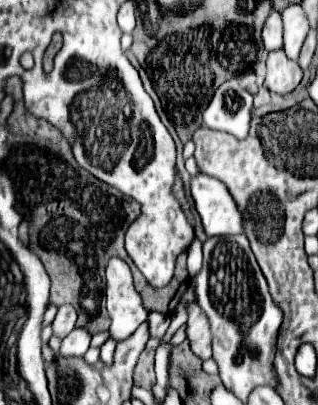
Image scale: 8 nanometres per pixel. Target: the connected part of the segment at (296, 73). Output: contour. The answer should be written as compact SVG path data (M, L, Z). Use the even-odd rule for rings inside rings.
M274 50L266 60L266 88L272 94L290 94L302 80L302 70L298 62L286 58L282 50Z

